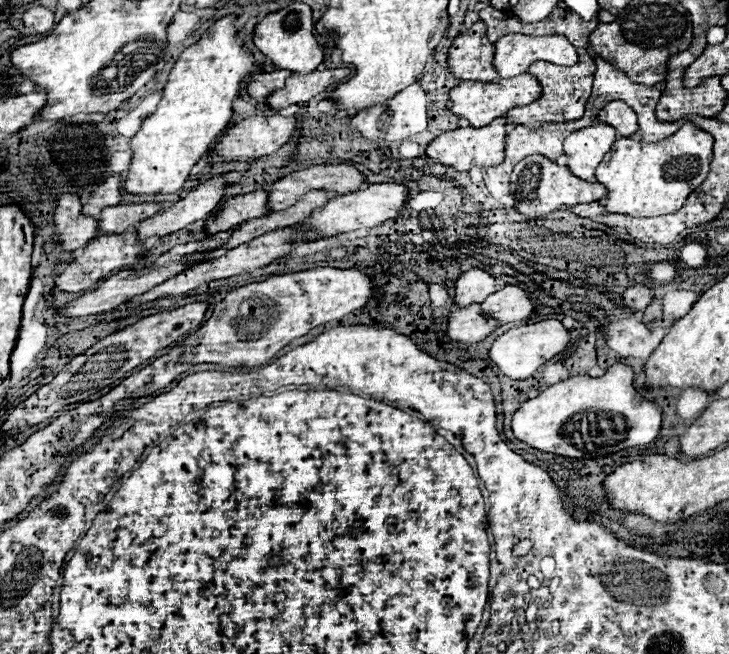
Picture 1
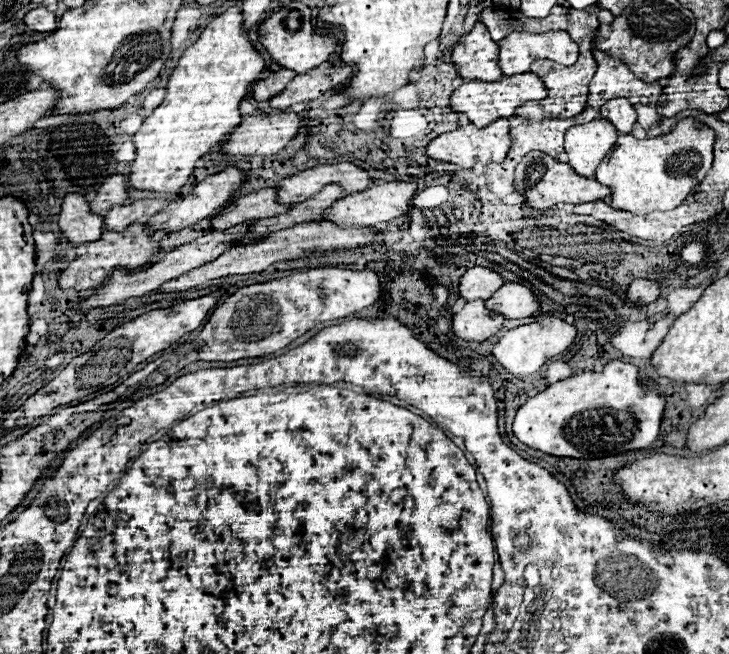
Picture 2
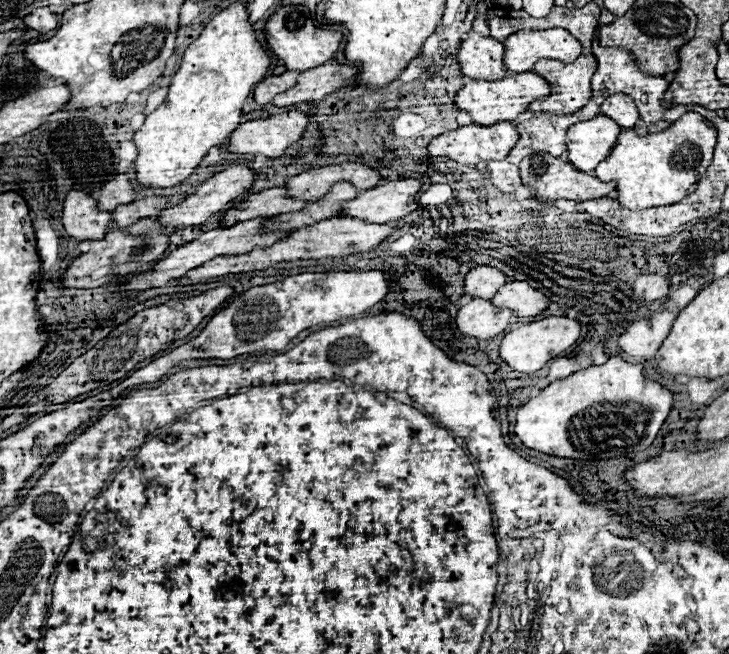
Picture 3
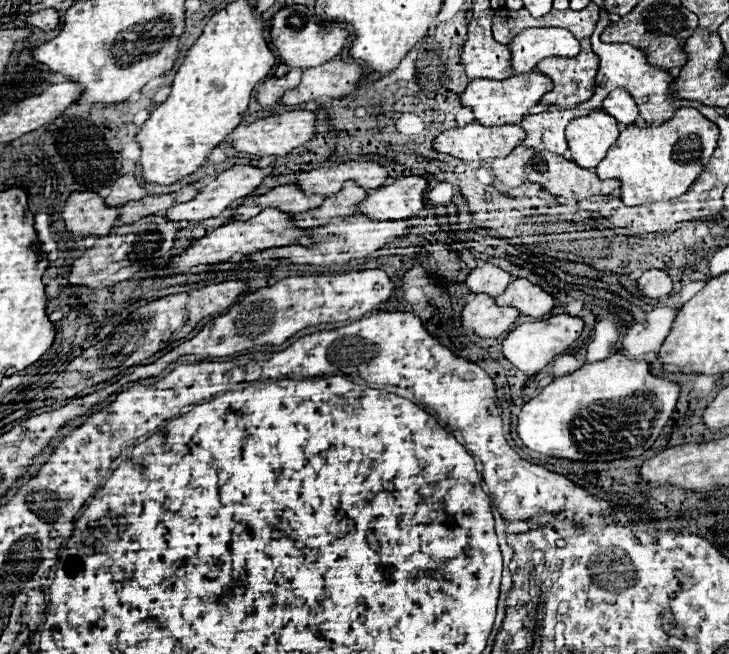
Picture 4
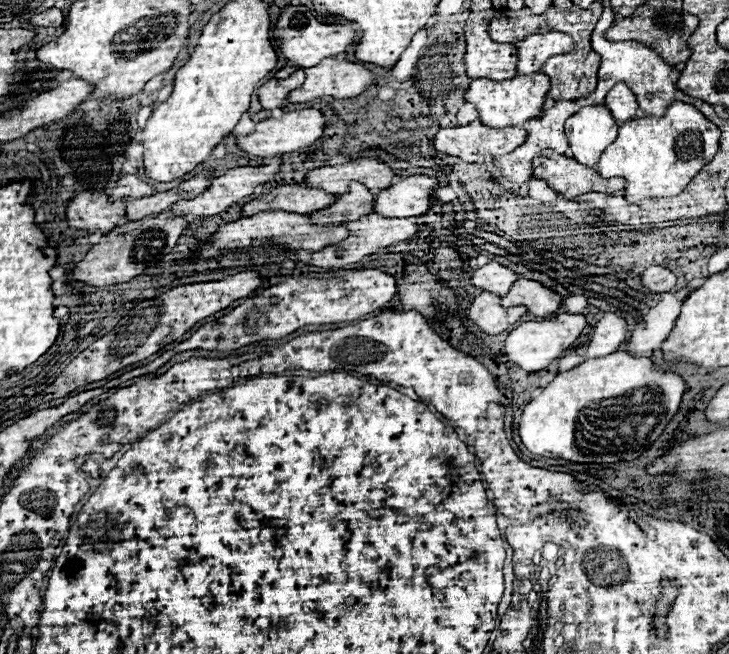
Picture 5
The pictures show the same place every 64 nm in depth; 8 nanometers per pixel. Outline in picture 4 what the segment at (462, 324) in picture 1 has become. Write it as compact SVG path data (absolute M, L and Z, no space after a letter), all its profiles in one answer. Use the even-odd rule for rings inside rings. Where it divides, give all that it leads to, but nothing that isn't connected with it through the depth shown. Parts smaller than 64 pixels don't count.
M476 294L476 298L464 306L462 326L480 338L496 338L508 332L518 316L520 312L516 308L500 308L492 296Z

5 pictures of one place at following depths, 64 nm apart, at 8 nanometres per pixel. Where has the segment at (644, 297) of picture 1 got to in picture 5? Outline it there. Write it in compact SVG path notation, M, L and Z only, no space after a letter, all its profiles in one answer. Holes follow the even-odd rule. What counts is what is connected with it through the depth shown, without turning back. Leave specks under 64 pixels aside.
M650 266L642 272L642 284L652 292L668 292L676 284L676 274L664 266Z

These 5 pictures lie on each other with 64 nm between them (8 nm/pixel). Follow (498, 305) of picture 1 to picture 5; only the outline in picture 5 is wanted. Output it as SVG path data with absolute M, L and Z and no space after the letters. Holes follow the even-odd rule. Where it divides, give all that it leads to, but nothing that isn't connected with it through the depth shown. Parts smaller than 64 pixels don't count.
M520 278L512 284L510 292L506 296L502 296L502 306L526 306L530 314L546 318L552 316L560 304L562 304L562 296L556 294L554 290L542 286L536 280L528 280L528 278Z

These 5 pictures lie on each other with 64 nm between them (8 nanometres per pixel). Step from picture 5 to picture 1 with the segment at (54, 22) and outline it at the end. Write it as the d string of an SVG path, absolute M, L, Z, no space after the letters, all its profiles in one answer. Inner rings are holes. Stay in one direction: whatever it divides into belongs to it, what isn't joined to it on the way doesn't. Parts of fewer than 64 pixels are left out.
M36 6L24 12L24 26L32 28L38 34L46 34L54 28L54 12L44 6Z

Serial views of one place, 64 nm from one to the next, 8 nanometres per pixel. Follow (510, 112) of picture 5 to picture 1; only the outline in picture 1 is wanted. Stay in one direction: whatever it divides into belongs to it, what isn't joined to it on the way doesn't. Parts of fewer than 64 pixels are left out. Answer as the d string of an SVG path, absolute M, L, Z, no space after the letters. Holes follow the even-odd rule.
M520 74L520 78L500 78L496 82L462 82L460 86L450 90L450 112L462 116L470 122L470 126L482 128L492 120L506 116L506 112L514 106L524 106L542 96L540 82L532 78L532 74Z

